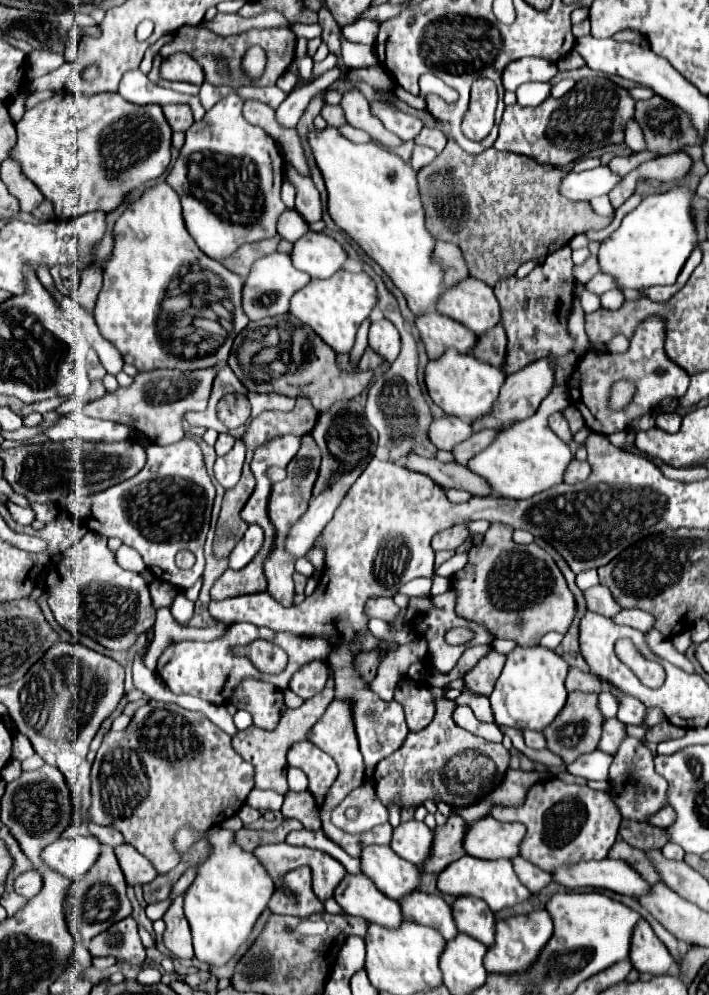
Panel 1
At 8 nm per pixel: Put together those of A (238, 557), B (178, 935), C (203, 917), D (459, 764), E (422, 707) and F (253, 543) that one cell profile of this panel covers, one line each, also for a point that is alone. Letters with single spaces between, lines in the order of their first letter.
A F
B
C
D
E

